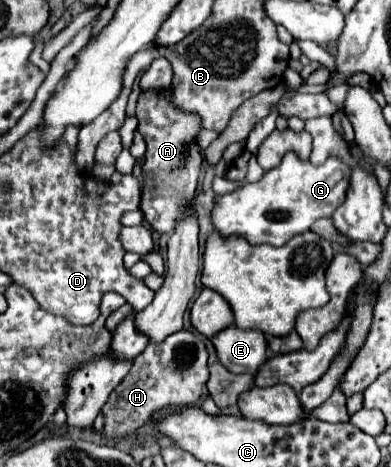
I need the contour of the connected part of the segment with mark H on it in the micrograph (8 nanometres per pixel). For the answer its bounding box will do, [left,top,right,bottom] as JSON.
[103,330,207,438]

